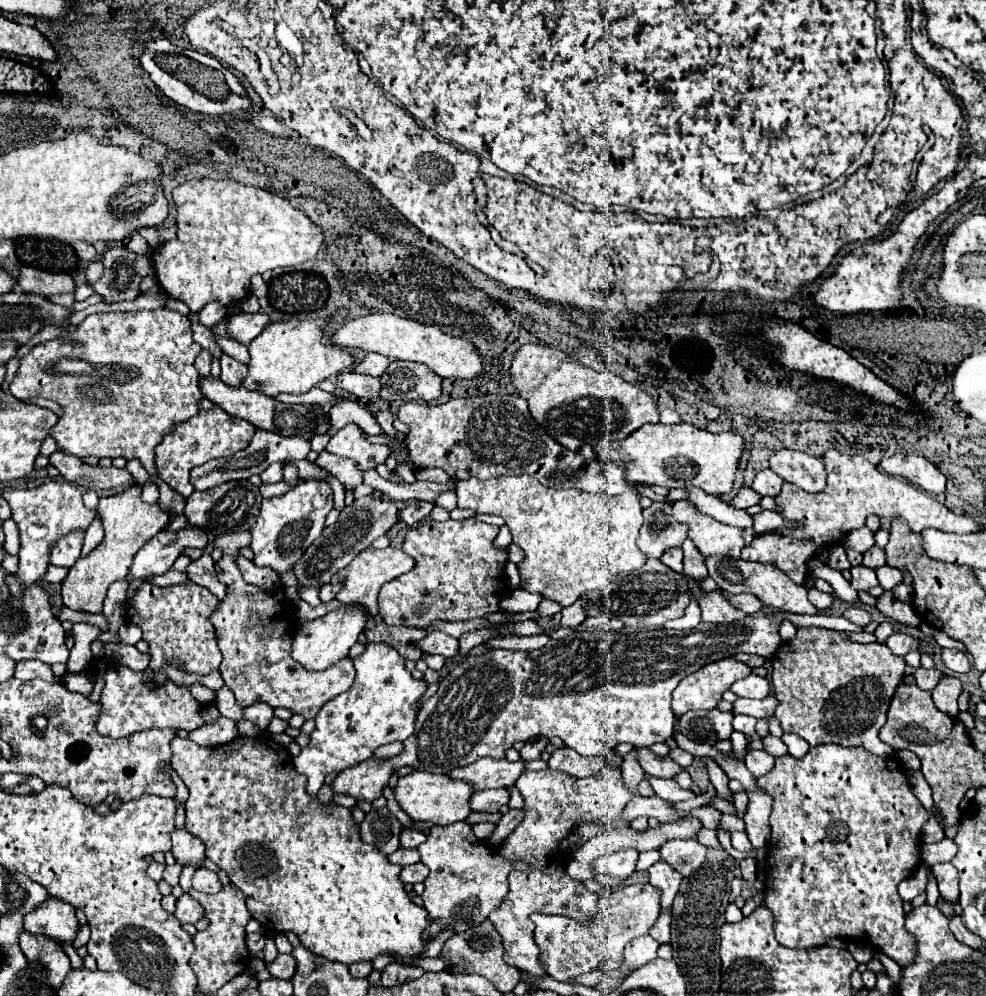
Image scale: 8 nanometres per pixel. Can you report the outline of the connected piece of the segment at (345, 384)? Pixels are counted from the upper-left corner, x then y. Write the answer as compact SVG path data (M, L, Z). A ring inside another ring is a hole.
M342 372L338 376L338 382L336 382L342 390L354 394L356 398L376 398L382 390L382 382L380 378L372 378L372 376L362 376L362 374L356 374L356 372Z

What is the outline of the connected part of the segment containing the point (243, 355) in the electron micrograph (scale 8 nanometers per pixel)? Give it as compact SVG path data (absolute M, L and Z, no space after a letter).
M216 338L218 340L218 344L222 346L222 350L228 354L228 356L232 356L232 358L236 358L236 360L240 360L242 364L246 364L248 366L248 348L244 346L244 344L236 344L234 340L230 340L230 338Z

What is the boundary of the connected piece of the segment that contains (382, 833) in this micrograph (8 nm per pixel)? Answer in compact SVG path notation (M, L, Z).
M386 806L372 808L360 824L362 840L366 844L374 844L384 854L392 854L394 850L400 848L400 832L402 824Z

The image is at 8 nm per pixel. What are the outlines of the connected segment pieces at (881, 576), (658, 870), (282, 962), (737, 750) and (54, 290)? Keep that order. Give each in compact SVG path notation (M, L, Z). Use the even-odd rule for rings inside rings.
M882 566L880 570L876 570L876 576L884 590L892 590L894 586L902 584L902 572L896 568L890 568L890 566Z
M662 860L652 864L648 872L650 872L650 884L662 890L662 908L670 908L682 882L680 872L676 872L670 864L664 864Z
M278 954L272 964L268 964L268 970L274 978L290 980L296 972L296 960L290 954Z
M735 731L731 734L730 741L732 742L733 752L740 758L743 758L747 751L748 740L744 734Z
M34 266L20 268L18 286L28 294L40 294L40 296L66 294L66 292L74 292L74 288L76 288L70 274L64 274L64 272L54 274L54 272L38 270Z

